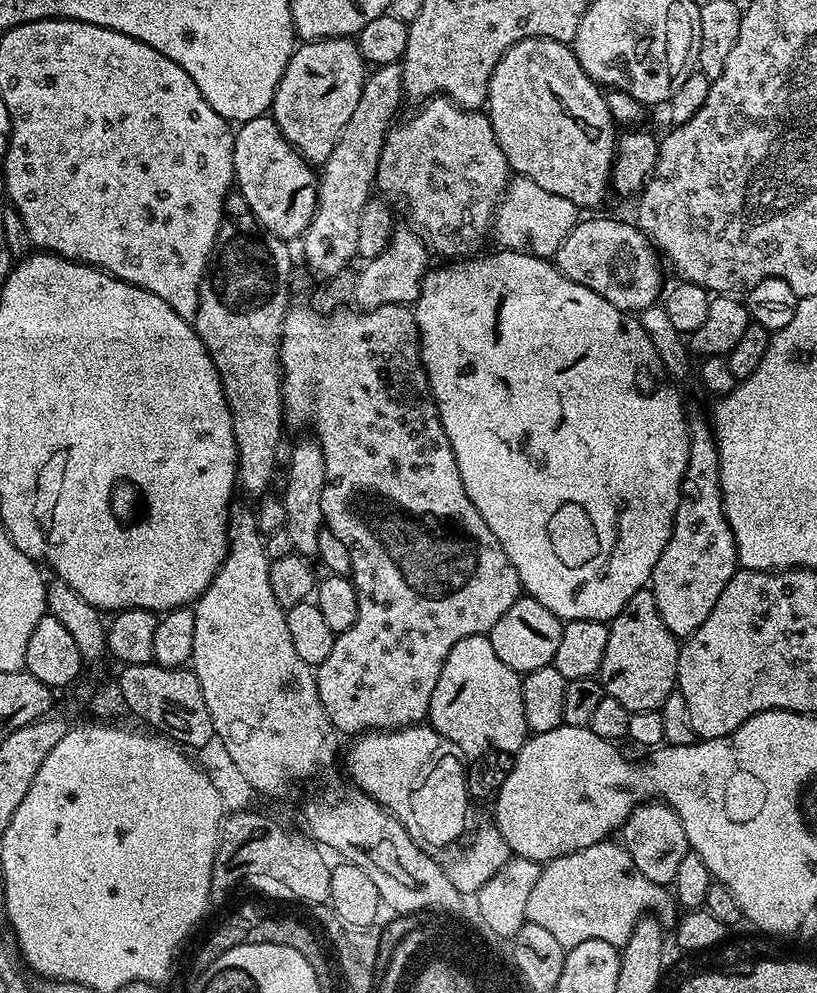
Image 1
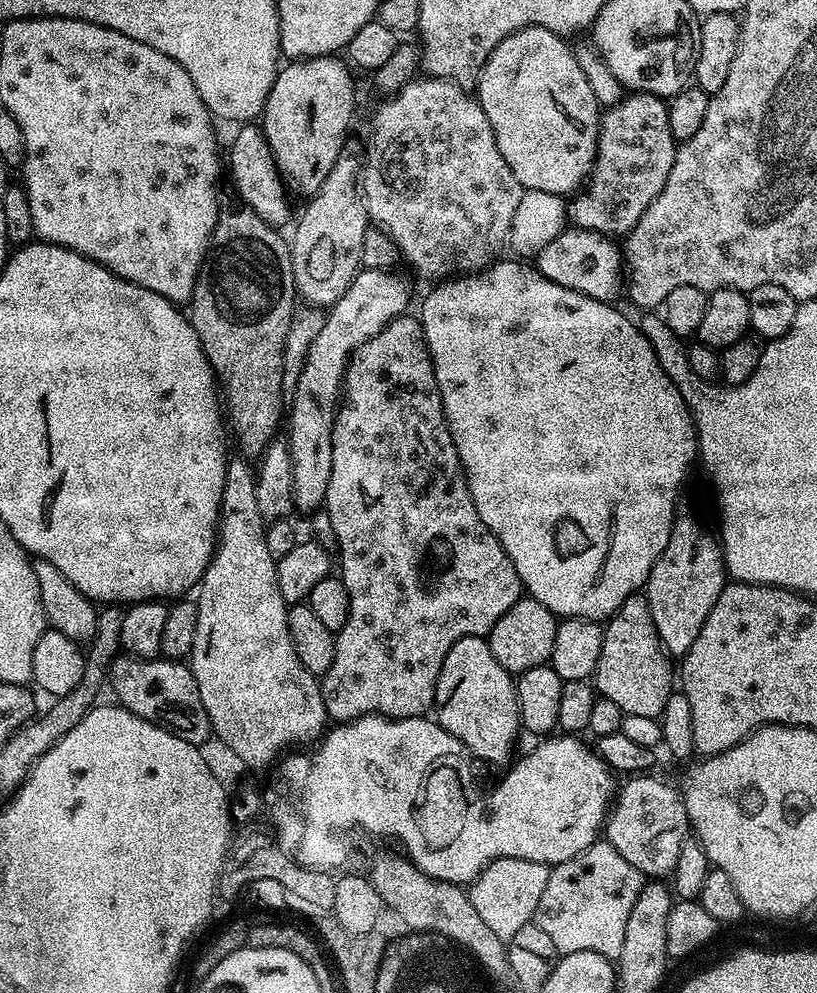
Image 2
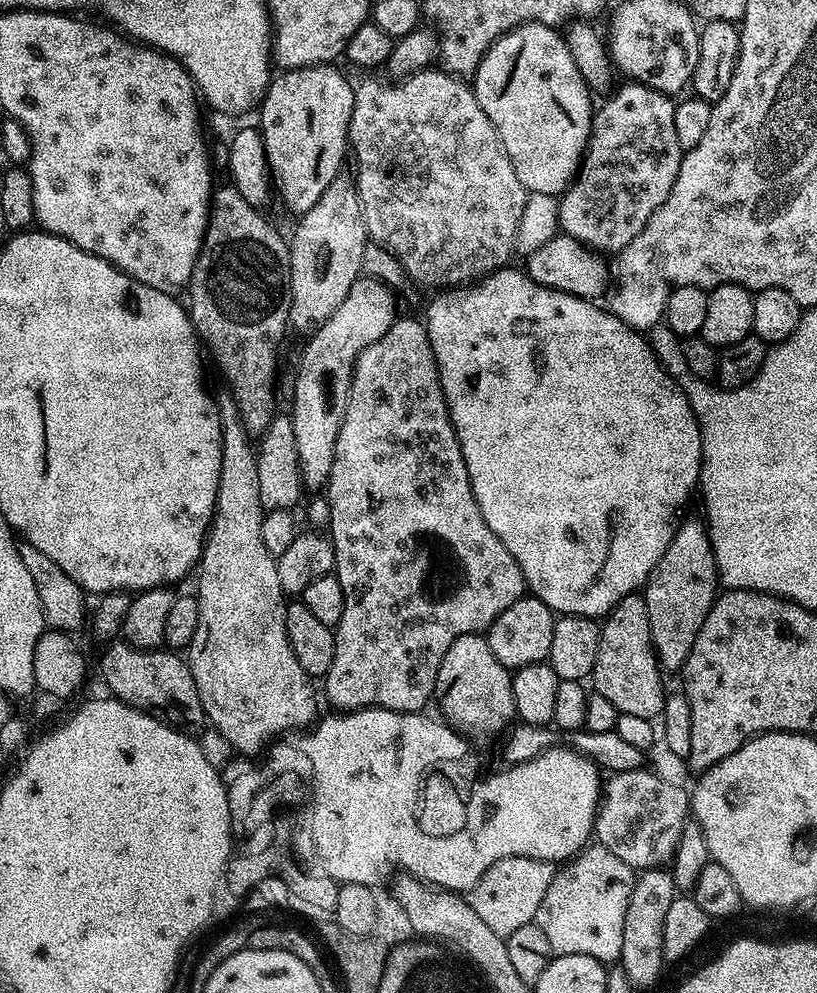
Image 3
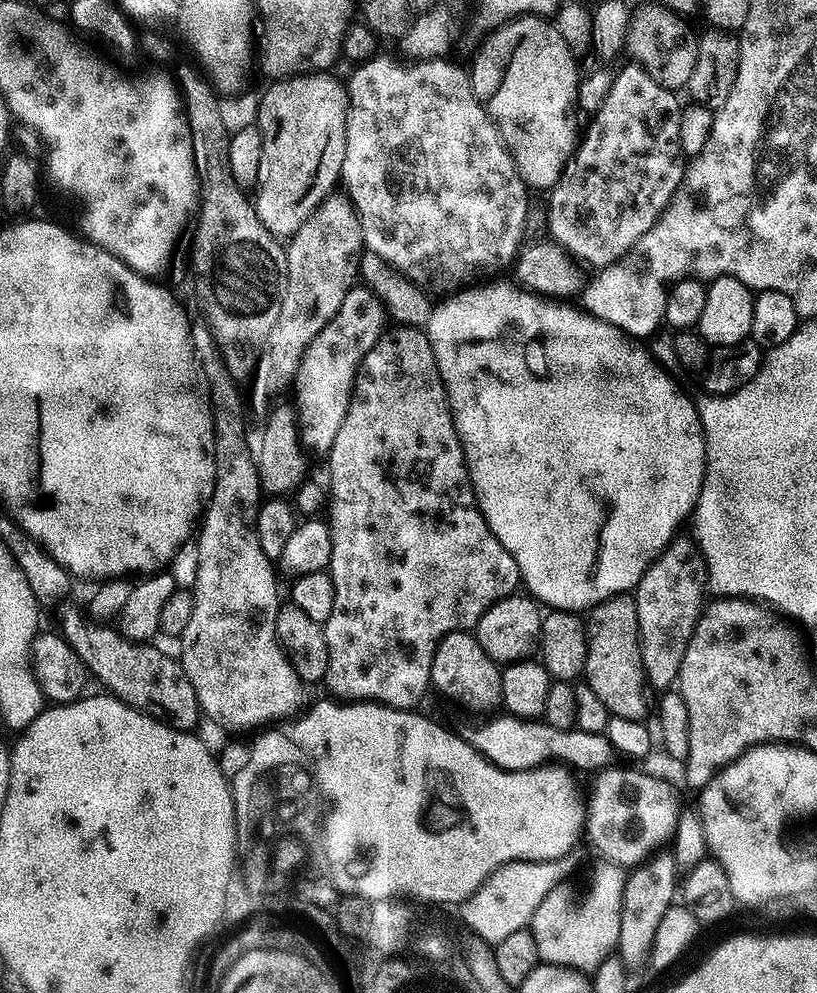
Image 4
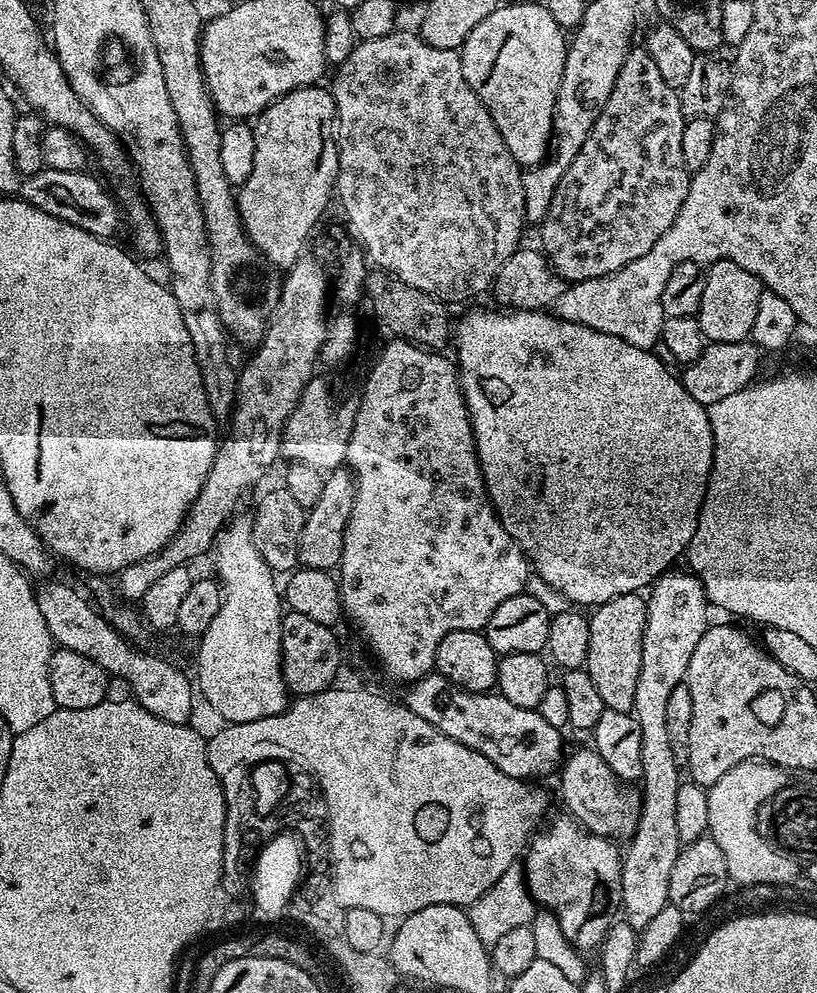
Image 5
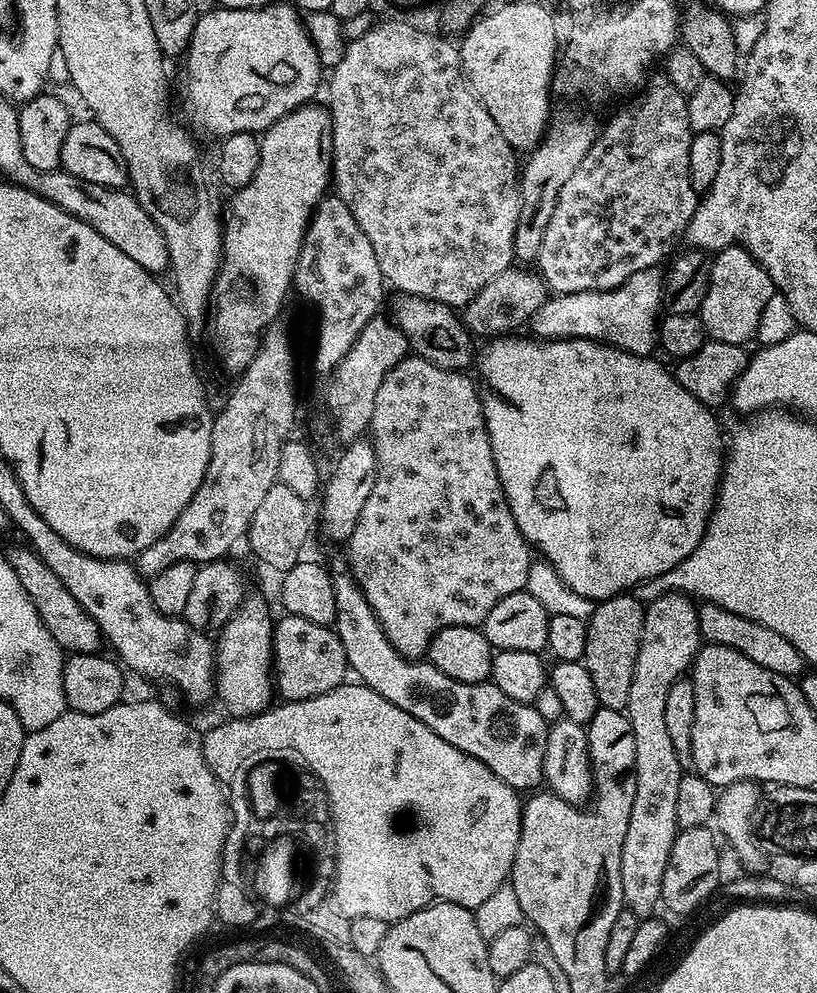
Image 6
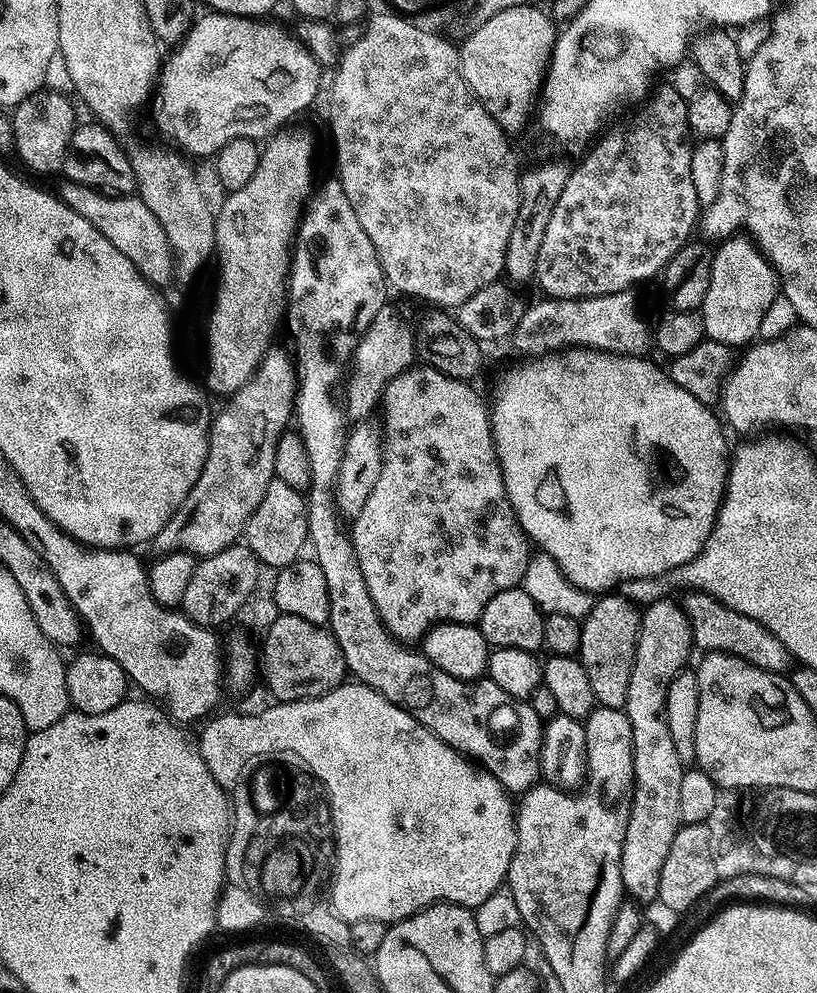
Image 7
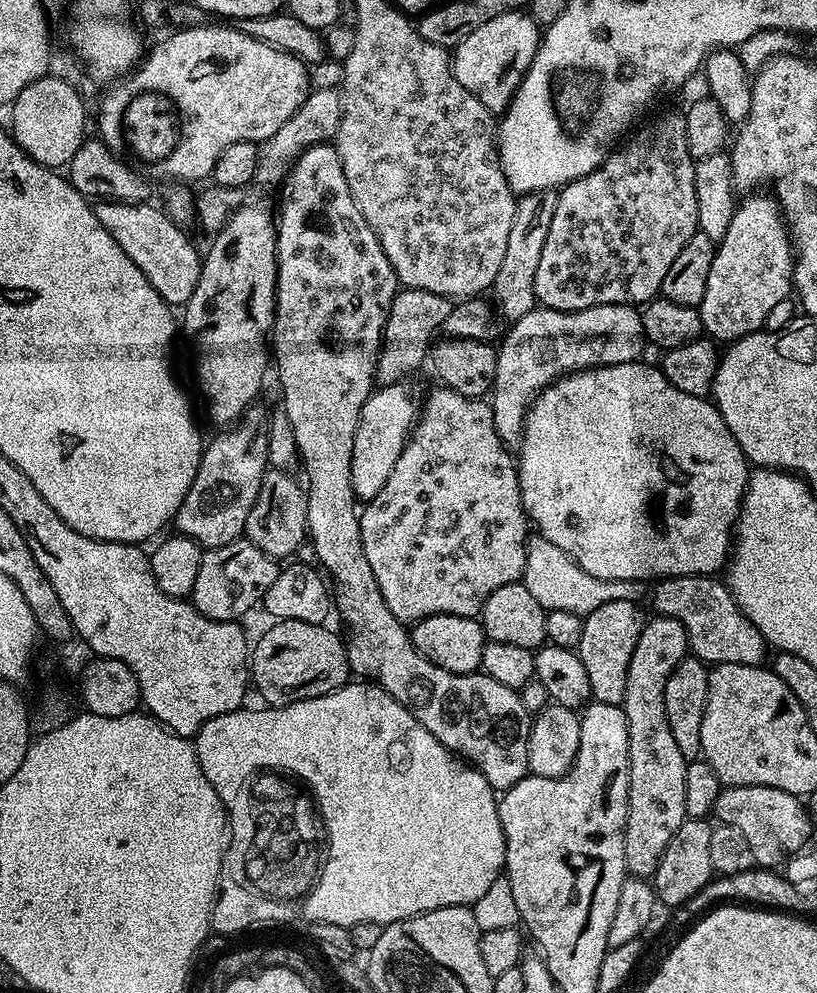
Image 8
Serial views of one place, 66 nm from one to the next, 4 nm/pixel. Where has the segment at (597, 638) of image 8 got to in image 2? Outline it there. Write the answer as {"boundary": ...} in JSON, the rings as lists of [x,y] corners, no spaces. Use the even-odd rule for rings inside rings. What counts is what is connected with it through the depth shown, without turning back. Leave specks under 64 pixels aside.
{"boundary":[[[647,595],[626,598],[619,610],[608,617],[603,629],[602,654],[598,654],[594,673],[597,693],[616,703],[625,716],[639,714],[642,718],[659,718],[674,691],[674,664],[660,642]]]}

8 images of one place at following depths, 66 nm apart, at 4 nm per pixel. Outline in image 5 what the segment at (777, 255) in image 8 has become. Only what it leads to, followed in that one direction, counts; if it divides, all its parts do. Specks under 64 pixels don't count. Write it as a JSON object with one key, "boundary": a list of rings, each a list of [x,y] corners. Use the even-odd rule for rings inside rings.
{"boundary":[[[720,260],[711,265],[706,272],[706,290],[702,290],[702,306],[698,313],[705,341],[717,344],[749,339],[758,311],[758,298],[762,298],[764,291],[758,277],[734,262]]]}

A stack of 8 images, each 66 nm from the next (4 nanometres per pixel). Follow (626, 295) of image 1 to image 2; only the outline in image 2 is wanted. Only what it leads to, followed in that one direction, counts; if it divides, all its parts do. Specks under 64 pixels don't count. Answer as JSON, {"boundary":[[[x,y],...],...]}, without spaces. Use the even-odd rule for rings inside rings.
{"boundary":[[[568,226],[554,238],[554,242],[536,253],[534,264],[540,273],[550,278],[550,282],[558,282],[558,286],[578,290],[578,294],[586,294],[595,300],[612,302],[620,292],[620,266],[622,270],[622,248],[612,240],[615,239],[602,232]]]}

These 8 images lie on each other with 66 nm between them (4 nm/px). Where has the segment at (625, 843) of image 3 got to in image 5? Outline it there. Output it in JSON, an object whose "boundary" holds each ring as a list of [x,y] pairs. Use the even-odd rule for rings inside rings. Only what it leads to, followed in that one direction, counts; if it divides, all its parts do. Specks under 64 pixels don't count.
{"boundary":[[[595,747],[569,751],[559,769],[560,796],[569,808],[571,815],[591,835],[604,836],[613,842],[627,841],[636,833],[640,821],[641,789],[631,783],[622,782],[615,772],[606,766],[606,762],[596,753]]]}

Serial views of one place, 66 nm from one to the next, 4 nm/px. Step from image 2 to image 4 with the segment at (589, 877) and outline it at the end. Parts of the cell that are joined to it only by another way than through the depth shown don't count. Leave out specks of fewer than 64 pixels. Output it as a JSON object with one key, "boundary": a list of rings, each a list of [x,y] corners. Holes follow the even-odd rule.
{"boundary":[[[616,866],[607,870],[609,872],[600,872],[593,878],[592,888],[581,902],[580,910],[568,904],[568,896],[560,886],[550,890],[539,903],[532,916],[530,931],[543,963],[577,968],[580,972],[592,974],[602,961],[613,955],[620,943],[620,915],[626,876]]]}

